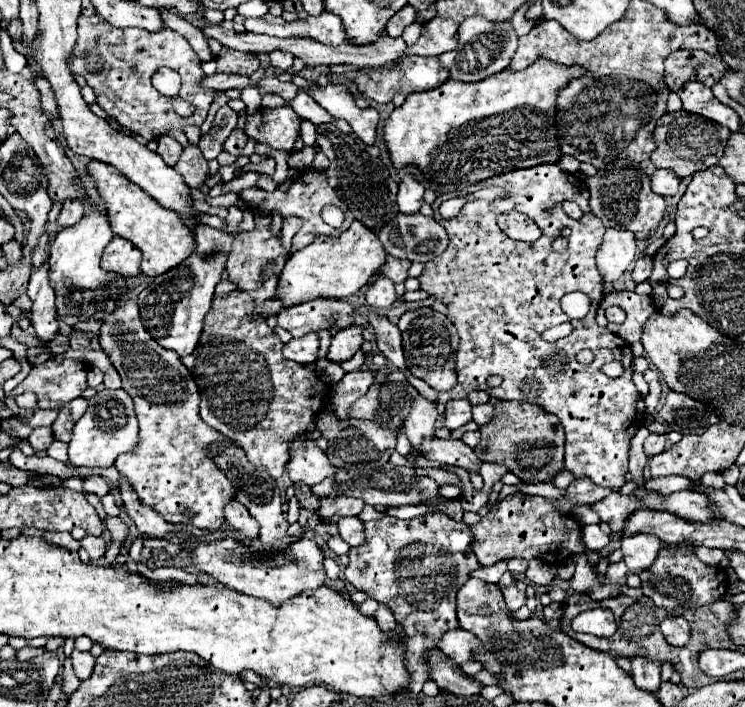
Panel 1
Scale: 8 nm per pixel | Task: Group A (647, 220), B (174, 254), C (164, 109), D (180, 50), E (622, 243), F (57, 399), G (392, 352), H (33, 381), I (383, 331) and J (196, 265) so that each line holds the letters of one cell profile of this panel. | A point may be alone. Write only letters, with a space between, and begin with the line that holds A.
A
B
C D
E
F H
G I
J

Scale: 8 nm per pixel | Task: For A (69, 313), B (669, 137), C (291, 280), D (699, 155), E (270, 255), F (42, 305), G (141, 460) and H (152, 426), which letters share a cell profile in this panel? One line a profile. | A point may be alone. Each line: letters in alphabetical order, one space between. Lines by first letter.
A
B D
C
E
F
G H

